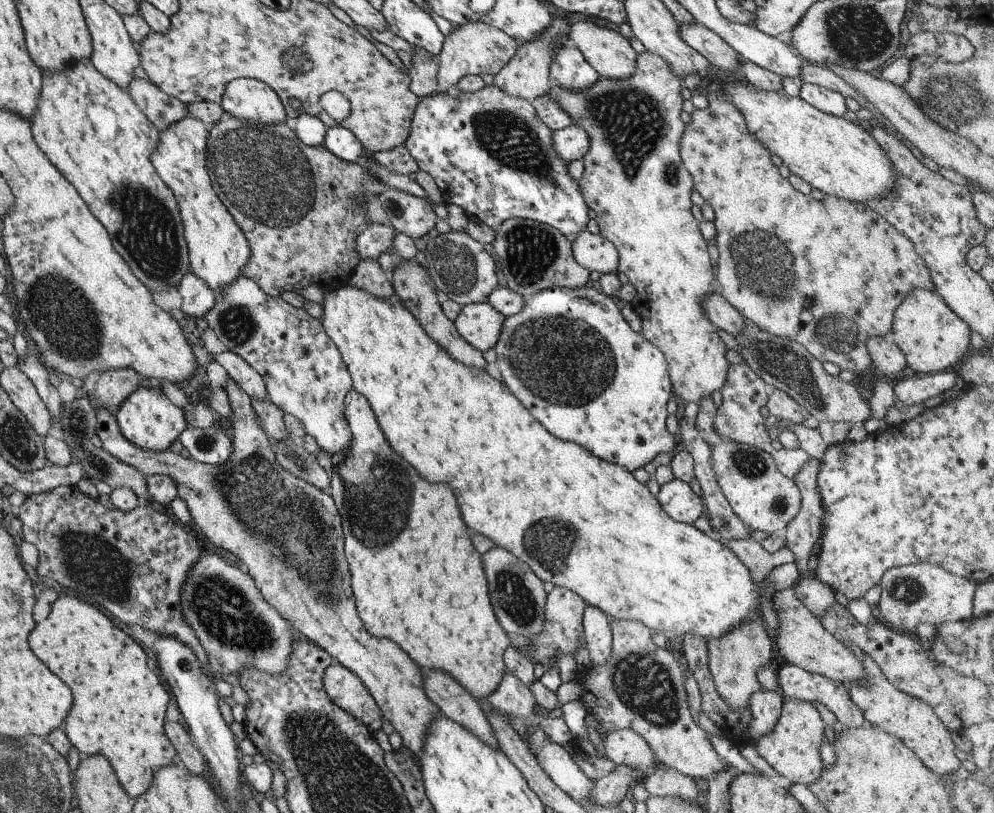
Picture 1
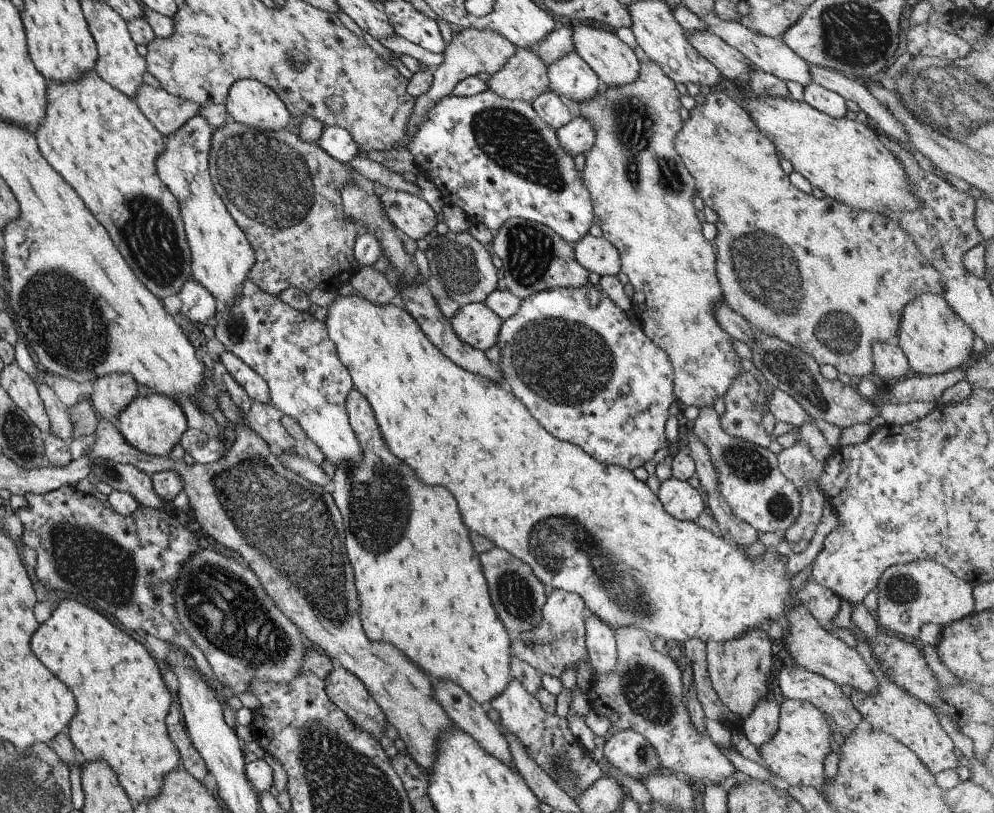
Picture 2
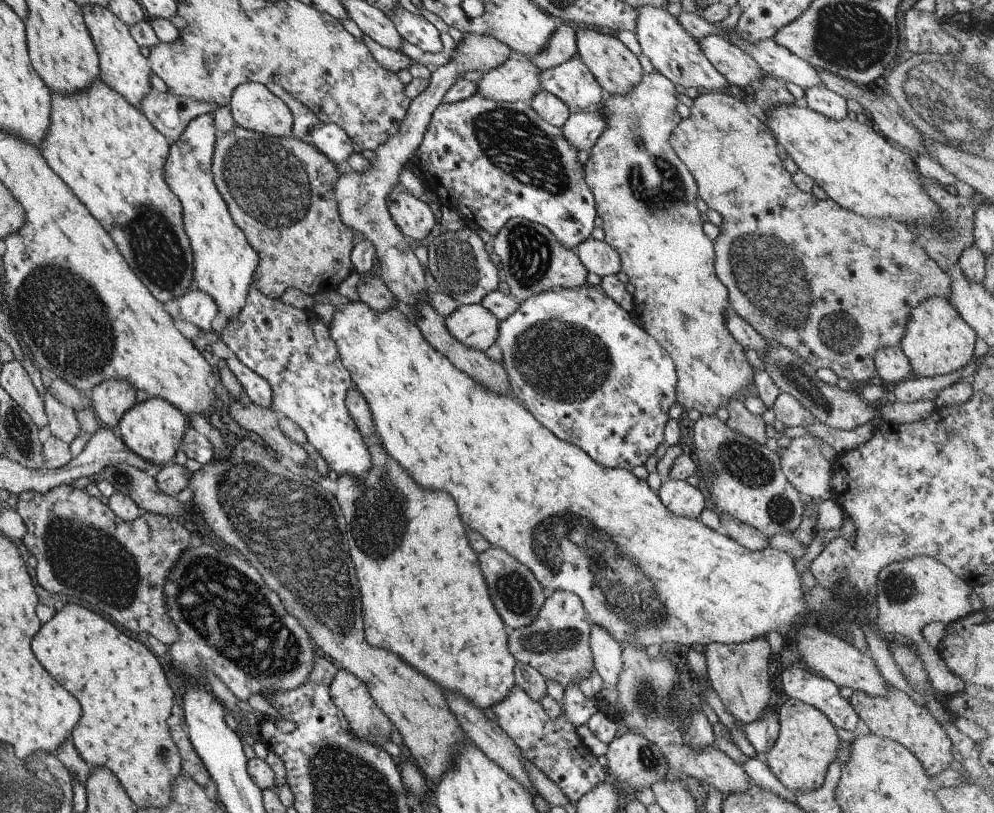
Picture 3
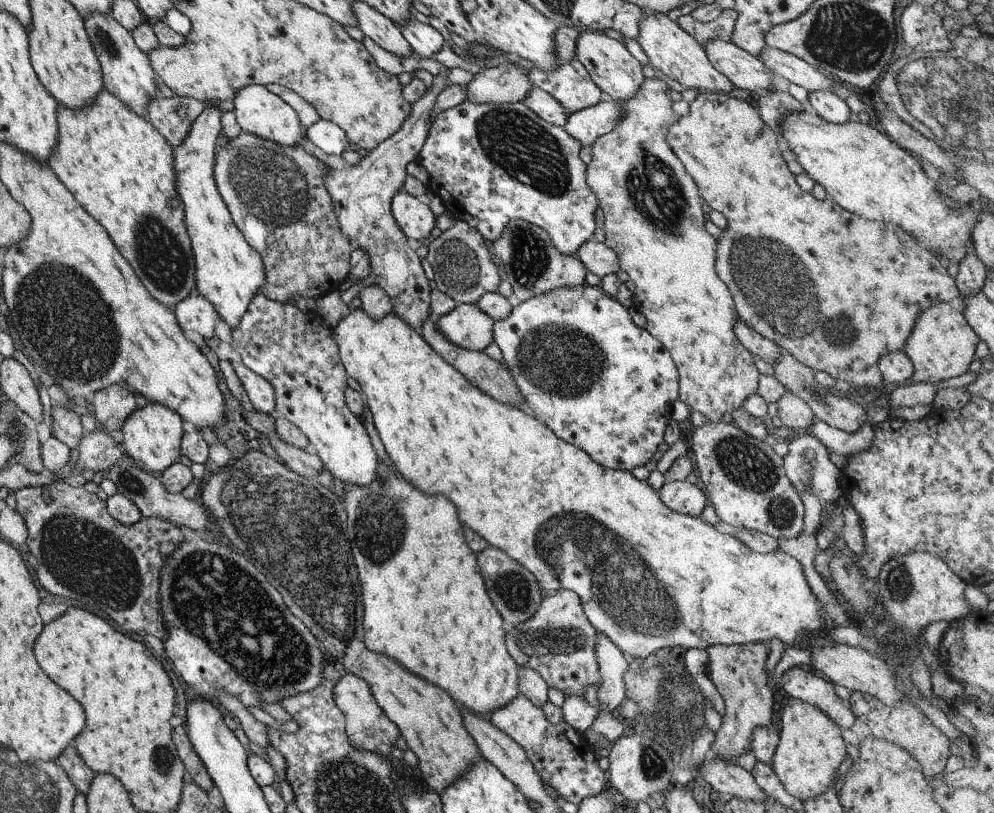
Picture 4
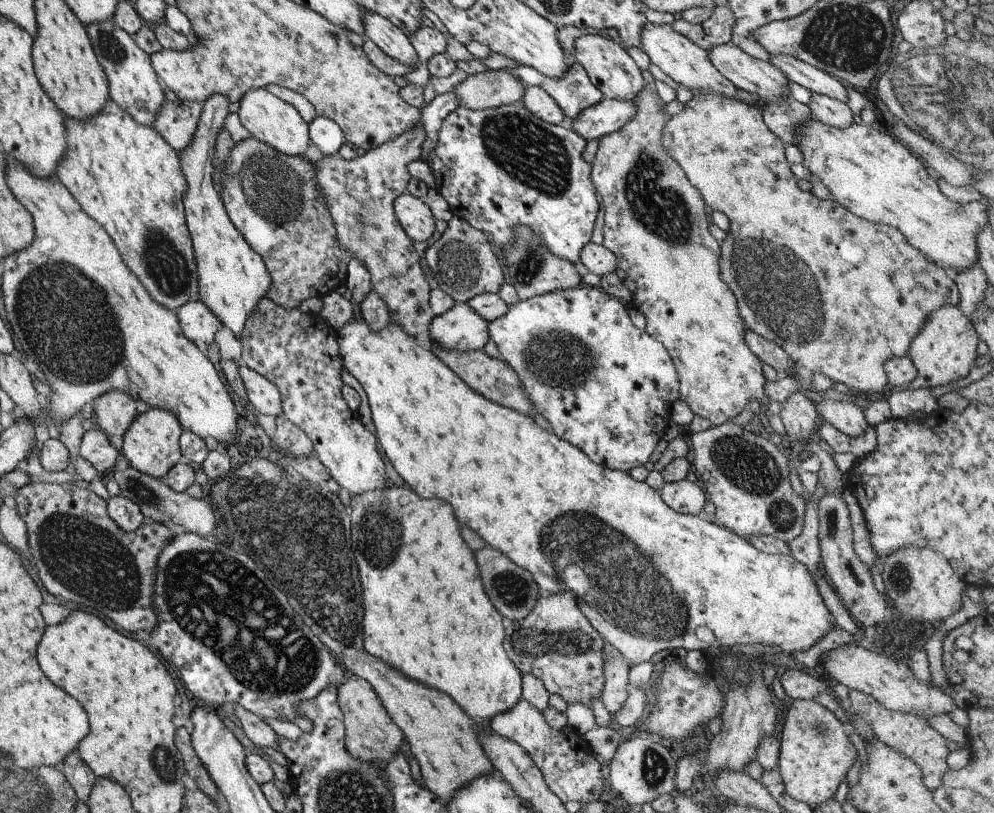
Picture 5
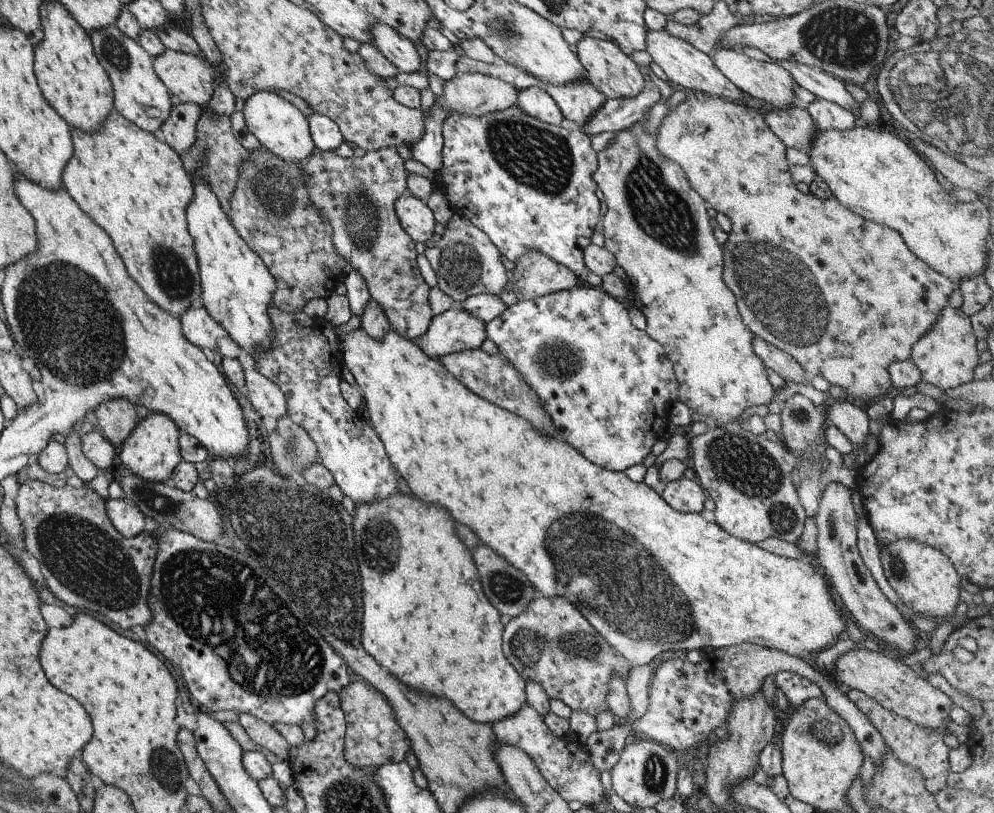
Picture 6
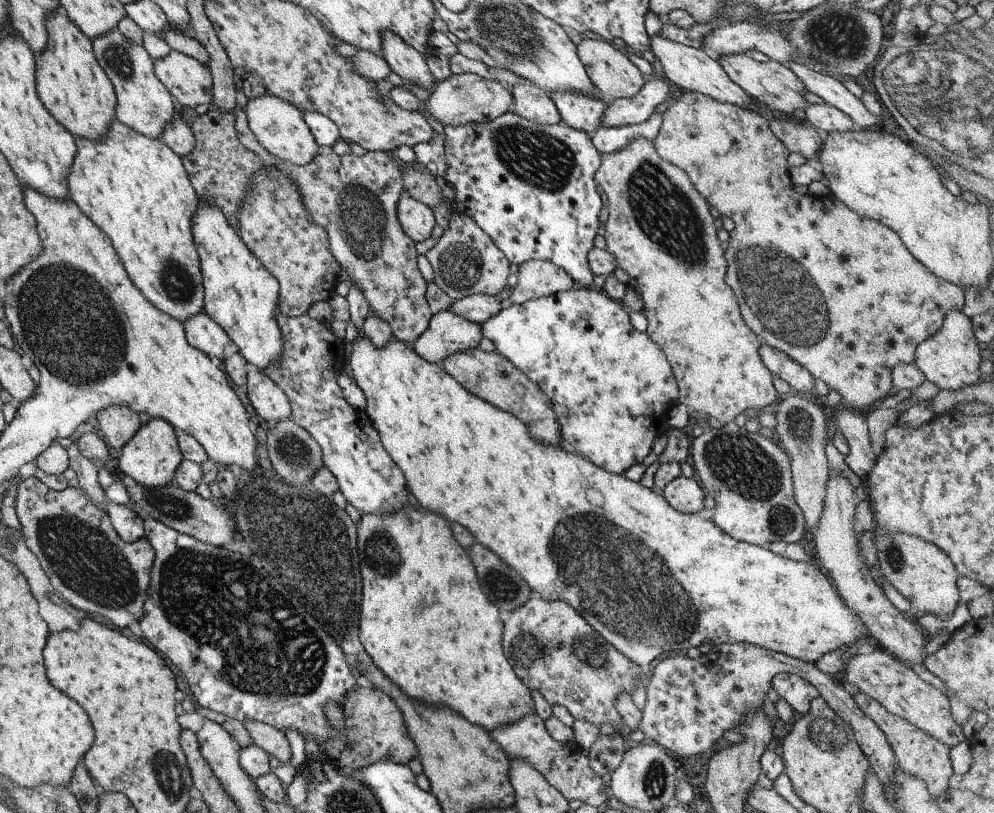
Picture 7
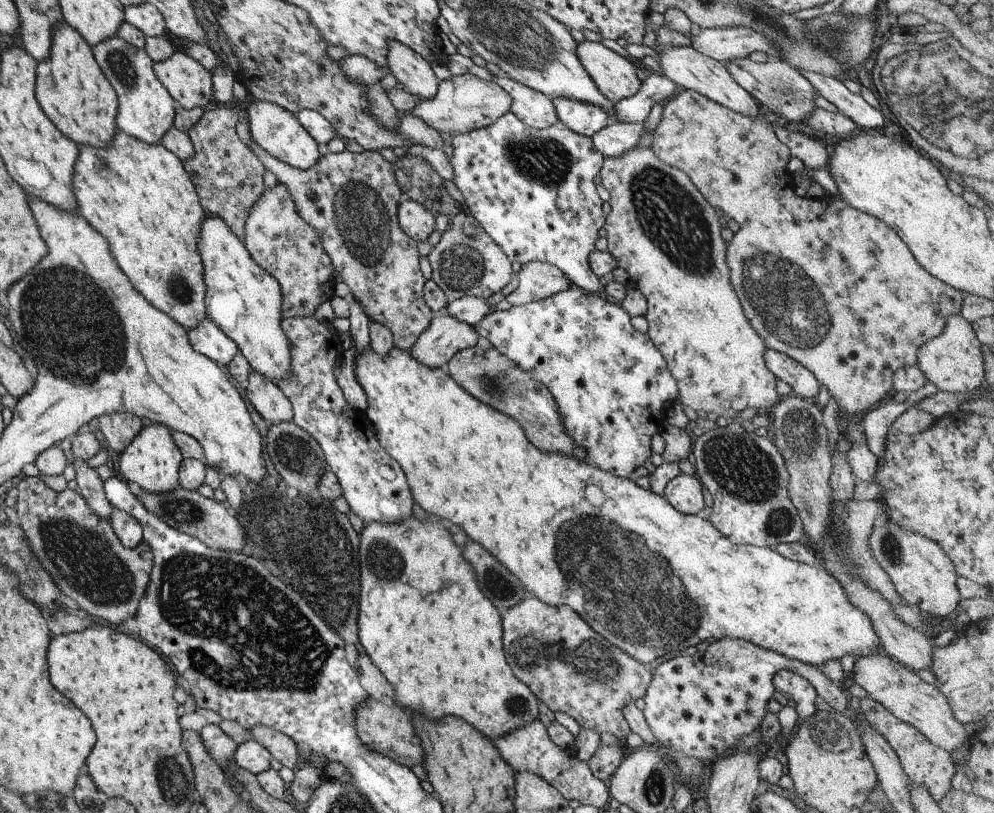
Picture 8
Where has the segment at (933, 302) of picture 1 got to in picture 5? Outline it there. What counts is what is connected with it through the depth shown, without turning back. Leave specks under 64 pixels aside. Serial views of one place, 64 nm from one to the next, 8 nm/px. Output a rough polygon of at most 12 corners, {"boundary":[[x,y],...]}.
{"boundary":[[958,306],[927,316],[909,342],[908,390],[965,378],[978,336]]}

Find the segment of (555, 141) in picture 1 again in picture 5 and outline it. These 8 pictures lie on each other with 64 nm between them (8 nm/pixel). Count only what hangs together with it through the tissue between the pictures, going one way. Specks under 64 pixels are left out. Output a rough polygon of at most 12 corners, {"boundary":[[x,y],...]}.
{"boundary":[[604,99],[571,118],[585,142],[619,130],[635,102]]}

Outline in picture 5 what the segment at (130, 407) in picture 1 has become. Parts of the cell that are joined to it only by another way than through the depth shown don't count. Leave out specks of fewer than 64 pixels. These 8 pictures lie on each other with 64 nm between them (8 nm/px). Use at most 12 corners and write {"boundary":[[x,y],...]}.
{"boundary":[[147,408],[122,435],[131,468],[160,479],[181,462],[182,426]]}

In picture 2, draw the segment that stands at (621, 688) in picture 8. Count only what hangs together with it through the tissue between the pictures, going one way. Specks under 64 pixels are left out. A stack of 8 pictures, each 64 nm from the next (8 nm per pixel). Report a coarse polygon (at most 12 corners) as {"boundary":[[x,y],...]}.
{"boundary":[[548,590],[510,654],[555,678],[588,660],[585,604]]}

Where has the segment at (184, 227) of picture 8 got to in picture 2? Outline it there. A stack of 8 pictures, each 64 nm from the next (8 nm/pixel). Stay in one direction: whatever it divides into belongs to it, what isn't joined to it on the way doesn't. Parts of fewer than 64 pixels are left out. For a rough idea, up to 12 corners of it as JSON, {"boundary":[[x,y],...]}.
{"boundary":[[94,70],[34,137],[159,301],[192,278],[164,137]]}

